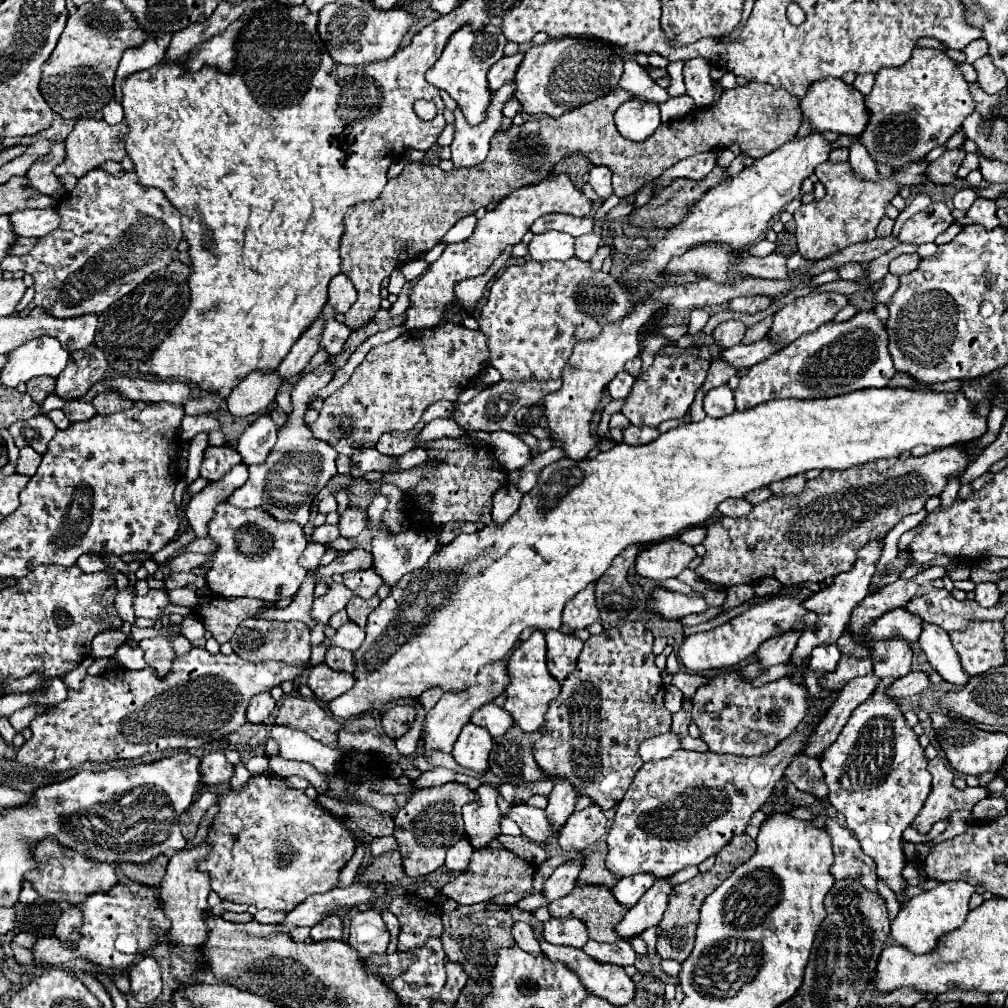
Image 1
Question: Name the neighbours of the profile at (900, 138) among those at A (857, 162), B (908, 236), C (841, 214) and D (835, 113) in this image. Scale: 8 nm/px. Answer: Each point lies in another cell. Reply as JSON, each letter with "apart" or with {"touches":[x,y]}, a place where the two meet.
{"A":{"touches":[866,150]},"B":"apart","C":{"touches":[909,164]},"D":{"touches":[867,115]}}

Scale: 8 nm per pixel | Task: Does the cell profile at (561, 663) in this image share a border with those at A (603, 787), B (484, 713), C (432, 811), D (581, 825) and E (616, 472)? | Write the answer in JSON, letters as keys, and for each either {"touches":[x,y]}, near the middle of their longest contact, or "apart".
{"A":{"touches":[576,662]},"B":"apart","C":"apart","D":"apart","E":{"touches":[552,629]}}

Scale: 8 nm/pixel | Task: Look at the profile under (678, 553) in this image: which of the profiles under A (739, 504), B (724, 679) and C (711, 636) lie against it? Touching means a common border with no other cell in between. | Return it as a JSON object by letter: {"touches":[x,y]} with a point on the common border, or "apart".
{"A":"apart","B":"apart","C":"apart"}

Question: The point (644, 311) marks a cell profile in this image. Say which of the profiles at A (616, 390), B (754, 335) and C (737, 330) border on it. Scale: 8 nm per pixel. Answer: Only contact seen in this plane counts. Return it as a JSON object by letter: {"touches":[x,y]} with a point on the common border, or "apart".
{"A":{"touches":[614,377]},"B":"apart","C":"apart"}

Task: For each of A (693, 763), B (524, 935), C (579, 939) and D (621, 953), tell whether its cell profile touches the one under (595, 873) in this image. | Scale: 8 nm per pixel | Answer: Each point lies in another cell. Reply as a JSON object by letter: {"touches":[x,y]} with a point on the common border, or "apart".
{"A":{"touches":[605,862]},"B":"apart","C":"apart","D":"apart"}

